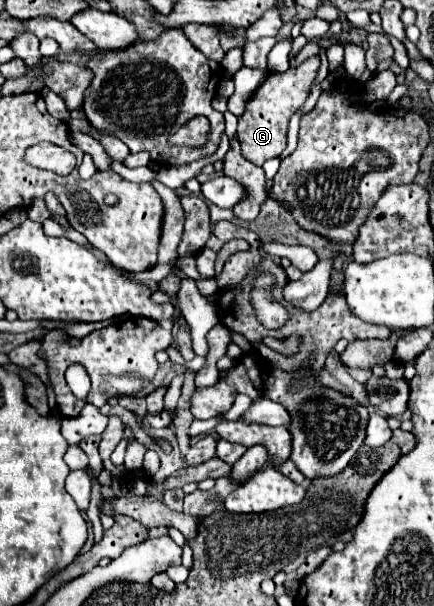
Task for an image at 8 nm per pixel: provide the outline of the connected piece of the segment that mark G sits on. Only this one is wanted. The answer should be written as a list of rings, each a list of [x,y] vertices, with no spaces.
[[[313,56],[297,68],[289,68],[285,74],[269,74],[265,82],[255,90],[247,102],[245,114],[239,118],[239,142],[243,156],[255,166],[263,166],[265,160],[279,156],[287,148],[287,126],[291,116],[307,100],[311,84],[319,70],[319,58]]]

